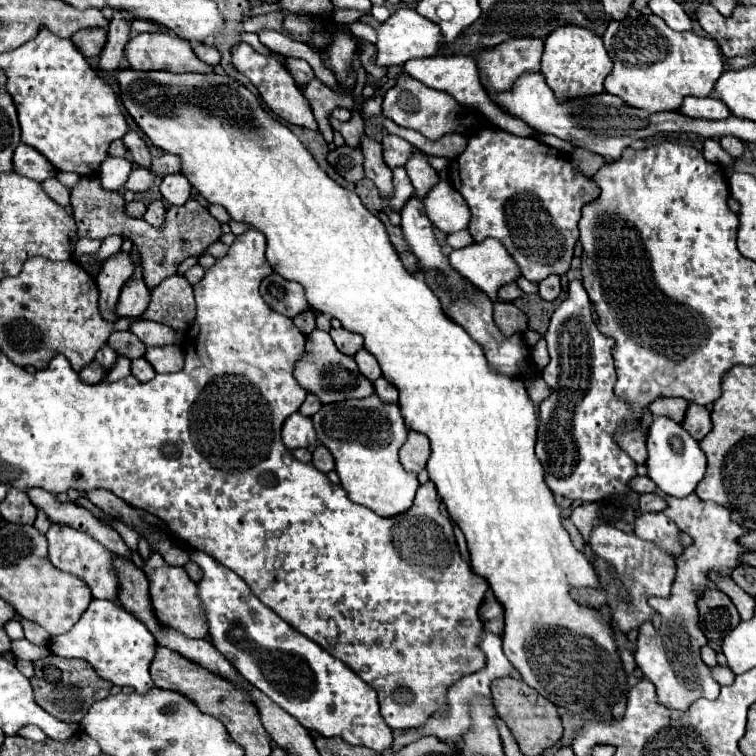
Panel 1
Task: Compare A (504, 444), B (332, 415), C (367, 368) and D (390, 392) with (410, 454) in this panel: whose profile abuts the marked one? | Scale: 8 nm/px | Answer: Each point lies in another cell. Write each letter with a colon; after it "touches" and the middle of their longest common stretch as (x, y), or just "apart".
A: touches (428, 441)
B: touches (399, 459)
C: apart
D: apart

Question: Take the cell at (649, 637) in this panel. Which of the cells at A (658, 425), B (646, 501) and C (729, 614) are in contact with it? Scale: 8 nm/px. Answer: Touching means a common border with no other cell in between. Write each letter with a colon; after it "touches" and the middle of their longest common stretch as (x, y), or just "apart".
A: touches (679, 497)
B: touches (666, 504)
C: touches (697, 611)

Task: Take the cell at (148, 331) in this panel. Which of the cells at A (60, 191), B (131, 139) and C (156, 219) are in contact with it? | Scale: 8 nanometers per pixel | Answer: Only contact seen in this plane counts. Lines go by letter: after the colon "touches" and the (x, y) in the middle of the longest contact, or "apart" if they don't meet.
A: apart
B: apart
C: apart

